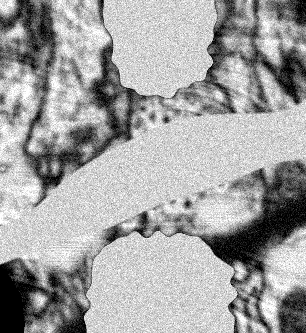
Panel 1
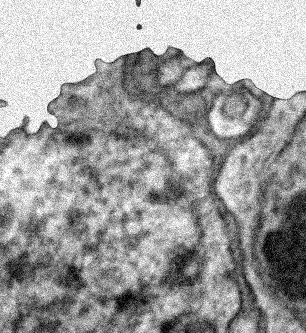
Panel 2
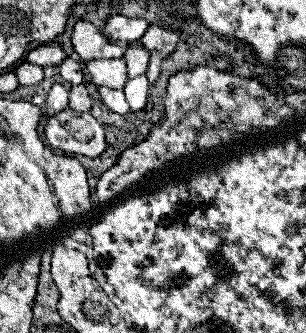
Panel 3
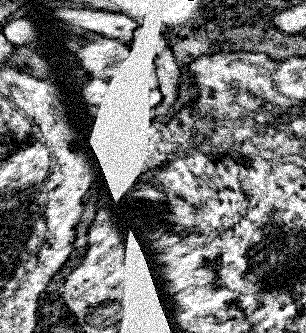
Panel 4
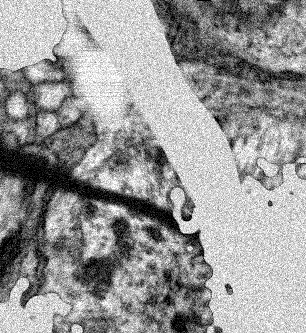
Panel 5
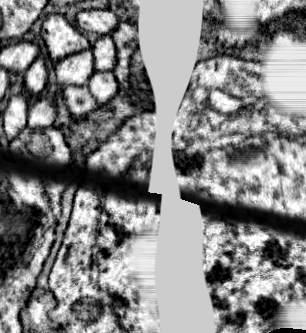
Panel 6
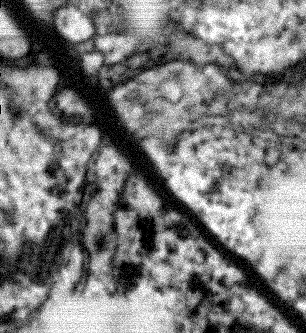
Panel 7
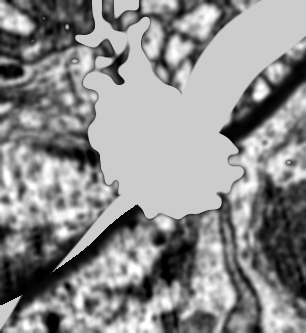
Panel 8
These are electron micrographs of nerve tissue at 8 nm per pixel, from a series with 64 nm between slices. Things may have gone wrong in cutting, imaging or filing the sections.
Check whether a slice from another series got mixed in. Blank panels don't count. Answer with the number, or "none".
1

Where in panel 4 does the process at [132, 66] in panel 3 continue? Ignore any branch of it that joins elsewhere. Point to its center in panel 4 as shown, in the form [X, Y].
[110, 59]

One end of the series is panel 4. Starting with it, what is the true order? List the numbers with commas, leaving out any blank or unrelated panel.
4, 8, 2, 6, 3, 7, 5

